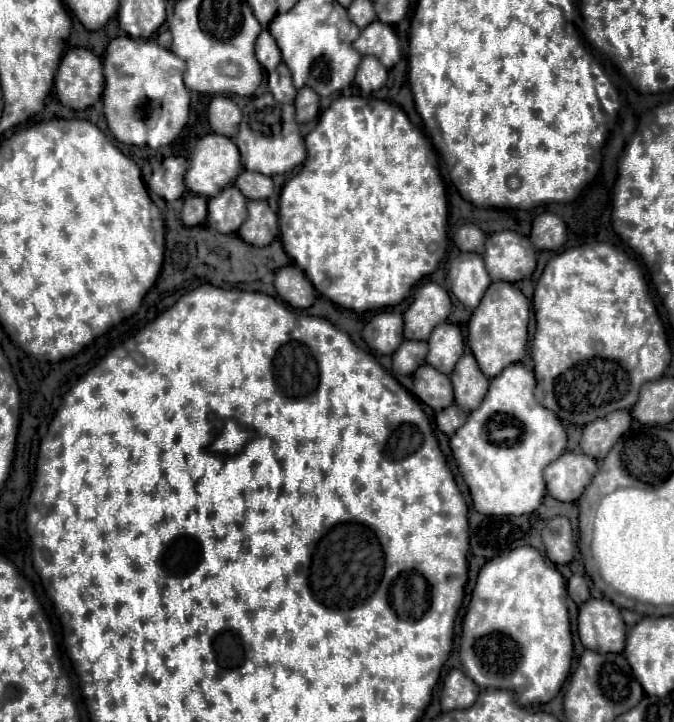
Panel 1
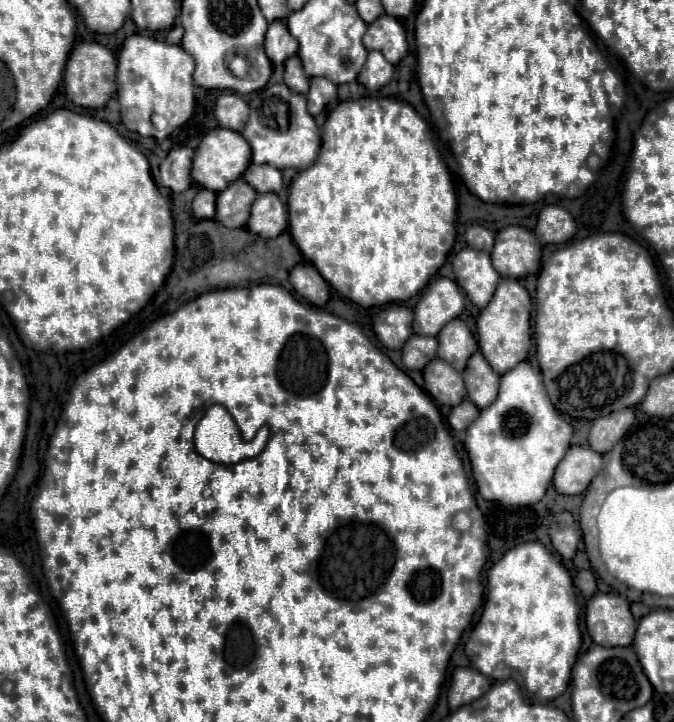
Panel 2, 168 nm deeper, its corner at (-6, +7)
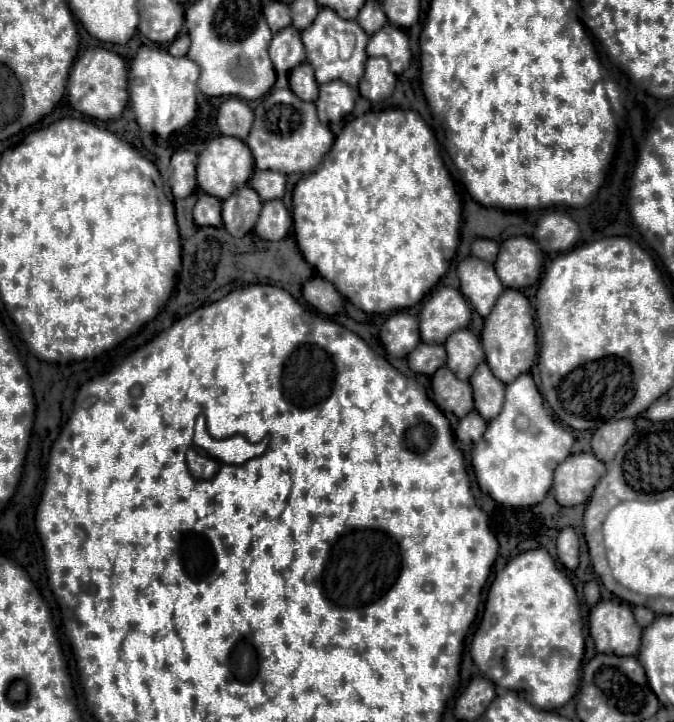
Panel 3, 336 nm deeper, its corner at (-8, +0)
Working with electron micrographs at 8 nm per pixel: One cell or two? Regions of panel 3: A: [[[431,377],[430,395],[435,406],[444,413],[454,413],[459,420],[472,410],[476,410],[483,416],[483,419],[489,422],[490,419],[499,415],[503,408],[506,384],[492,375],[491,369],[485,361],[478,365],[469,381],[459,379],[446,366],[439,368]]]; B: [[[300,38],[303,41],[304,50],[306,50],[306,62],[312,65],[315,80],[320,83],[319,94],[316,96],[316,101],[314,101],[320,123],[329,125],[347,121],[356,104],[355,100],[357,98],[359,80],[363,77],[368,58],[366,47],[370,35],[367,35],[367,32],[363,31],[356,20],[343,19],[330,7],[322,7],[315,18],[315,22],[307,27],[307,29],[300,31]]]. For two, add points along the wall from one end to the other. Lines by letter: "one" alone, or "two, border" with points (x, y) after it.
A: two, border (469, 381), (472, 395), (474, 409)
B: two, border (320, 84), (339, 79), (356, 89)

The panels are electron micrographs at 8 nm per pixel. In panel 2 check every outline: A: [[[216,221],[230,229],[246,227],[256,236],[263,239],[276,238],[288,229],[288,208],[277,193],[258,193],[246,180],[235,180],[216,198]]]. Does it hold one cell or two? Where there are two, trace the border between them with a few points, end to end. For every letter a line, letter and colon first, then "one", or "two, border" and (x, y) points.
A: two, border (257, 192), (250, 207), (246, 226)

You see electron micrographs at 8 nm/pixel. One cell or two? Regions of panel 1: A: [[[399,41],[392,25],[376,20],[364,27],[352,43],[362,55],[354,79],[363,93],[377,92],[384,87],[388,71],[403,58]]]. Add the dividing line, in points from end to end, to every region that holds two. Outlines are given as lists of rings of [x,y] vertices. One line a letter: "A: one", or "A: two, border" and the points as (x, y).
A: two, border (362, 56), (374, 56), (388, 70)

